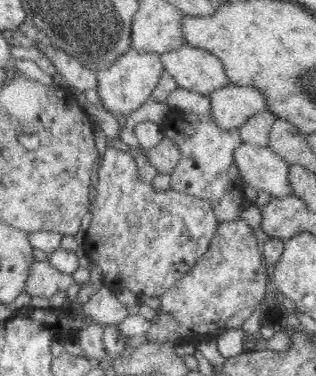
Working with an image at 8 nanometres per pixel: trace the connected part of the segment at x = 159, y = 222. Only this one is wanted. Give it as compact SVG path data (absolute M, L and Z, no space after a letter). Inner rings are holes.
M106 147L99 167L99 183L95 188L97 195L91 205L93 219L81 249L87 249L91 261L99 266L103 265L101 263L105 261L103 257L109 257L111 251L117 251L117 257L129 257L129 263L117 263L117 265L131 265L131 267L102 269L103 273L111 273L115 277L111 287L116 291L129 289L135 294L140 294L141 297L162 296L181 277L189 273L197 260L209 250L218 229L211 202L171 189L155 191L151 184L145 183L137 174L137 163L129 151Z

